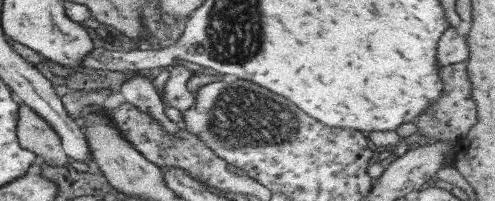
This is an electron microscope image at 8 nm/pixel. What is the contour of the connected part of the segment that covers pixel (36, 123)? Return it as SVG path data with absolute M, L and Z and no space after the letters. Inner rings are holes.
M17 101L17 106L16 137L18 137L18 145L26 147L35 156L42 157L43 162L52 167L69 163L70 159L62 149L58 134L27 105Z

